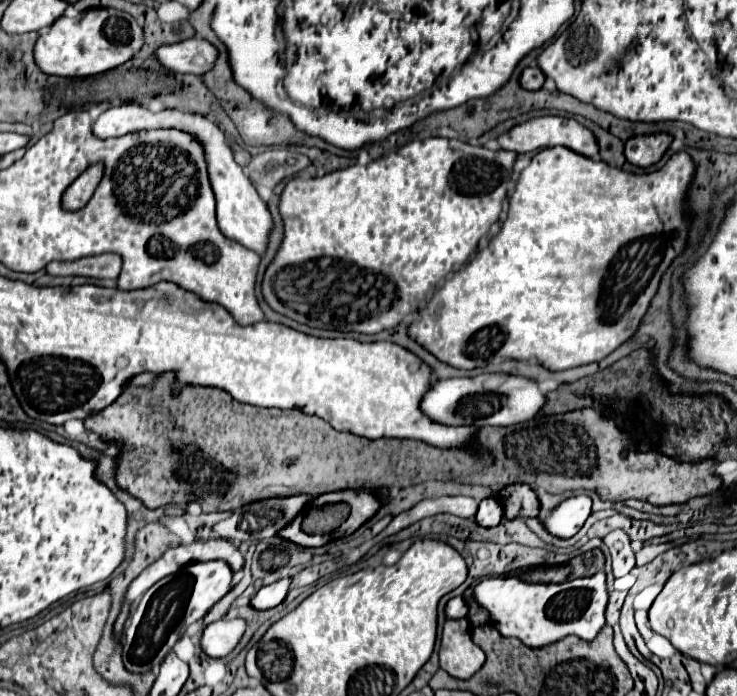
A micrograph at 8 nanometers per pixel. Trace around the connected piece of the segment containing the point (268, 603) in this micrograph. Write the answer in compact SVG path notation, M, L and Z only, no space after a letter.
M281 579L277 583L271 583L267 587L261 587L257 591L257 595L251 599L251 607L253 609L259 609L259 611L277 607L285 599L285 595L289 591L289 583L291 583L291 579Z

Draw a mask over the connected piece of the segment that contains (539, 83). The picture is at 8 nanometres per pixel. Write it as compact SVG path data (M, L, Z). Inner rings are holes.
M525 67L521 73L521 87L529 89L529 91L537 91L541 89L545 83L545 75L541 73L539 67Z

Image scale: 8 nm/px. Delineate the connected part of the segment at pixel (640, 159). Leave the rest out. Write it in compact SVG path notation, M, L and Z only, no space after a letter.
M655 133L655 135L641 135L641 137L631 137L625 143L625 157L629 163L637 167L651 167L669 149L673 137L667 133Z

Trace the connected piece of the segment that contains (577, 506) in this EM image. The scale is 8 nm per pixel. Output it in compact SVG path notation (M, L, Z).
M575 495L563 501L551 515L543 519L545 527L557 537L573 537L591 515L591 497Z

